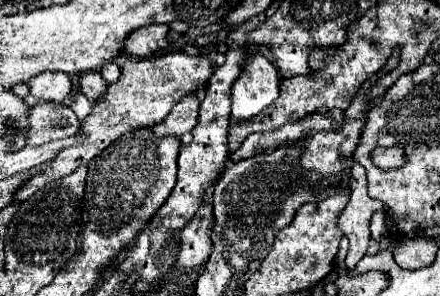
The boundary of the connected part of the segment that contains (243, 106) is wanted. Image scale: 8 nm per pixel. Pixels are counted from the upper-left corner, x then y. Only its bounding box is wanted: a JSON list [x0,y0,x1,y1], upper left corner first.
[231,54,281,126]

